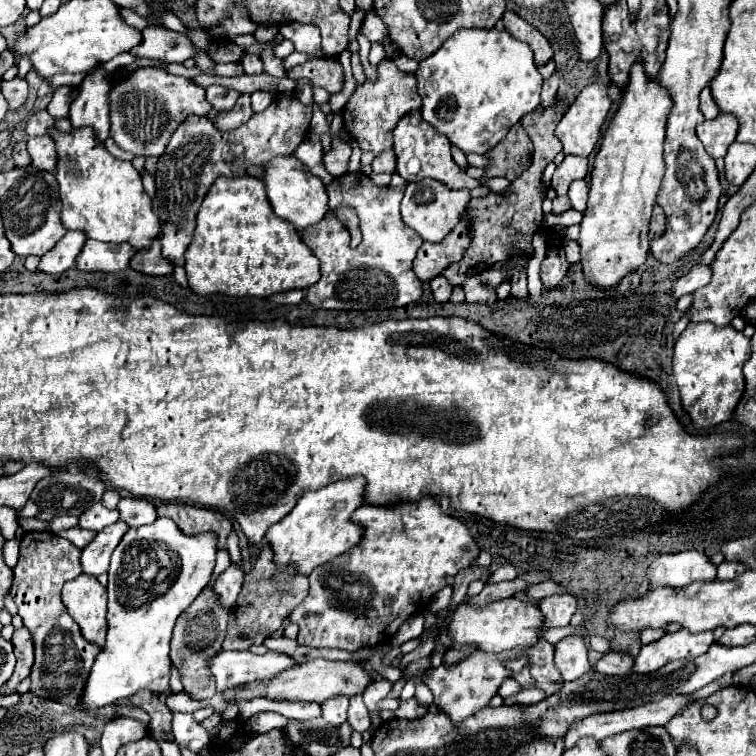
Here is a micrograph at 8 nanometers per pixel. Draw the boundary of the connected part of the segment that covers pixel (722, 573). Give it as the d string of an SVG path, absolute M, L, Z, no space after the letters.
M721 562L717 568L717 578L719 580L729 580L729 578L737 578L739 574L743 574L747 570L747 566L741 562Z

